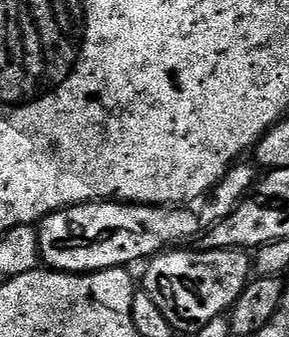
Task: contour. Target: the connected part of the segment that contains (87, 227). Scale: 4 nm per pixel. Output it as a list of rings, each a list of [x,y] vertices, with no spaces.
[[[233,165],[195,208],[188,204],[145,206],[119,200],[97,200],[47,214],[38,226],[43,265],[67,274],[93,274],[110,268],[128,268],[139,258],[151,260],[169,248],[187,243],[184,242],[187,238],[199,239],[226,220],[226,216],[252,193],[258,181],[257,167],[240,165]]]

